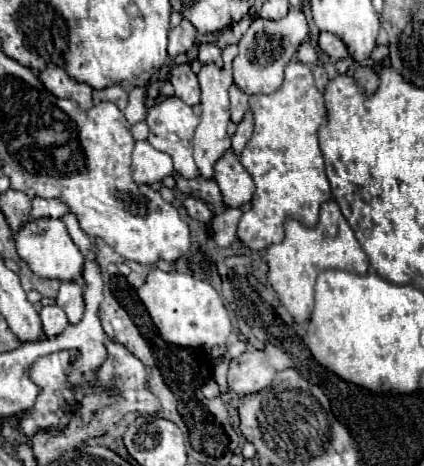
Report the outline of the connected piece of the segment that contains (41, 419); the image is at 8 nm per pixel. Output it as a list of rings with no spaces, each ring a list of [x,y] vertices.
[[[58,352],[58,354],[50,354],[50,356],[44,356],[44,358],[34,362],[34,366],[30,370],[30,378],[38,386],[42,386],[42,392],[40,392],[34,408],[28,410],[22,418],[22,422],[20,422],[20,430],[26,436],[32,436],[32,434],[46,430],[46,428],[64,428],[66,426],[68,412],[76,402],[74,390],[66,384],[66,368],[68,368],[68,364],[72,362],[74,356],[76,356],[76,352]]]

